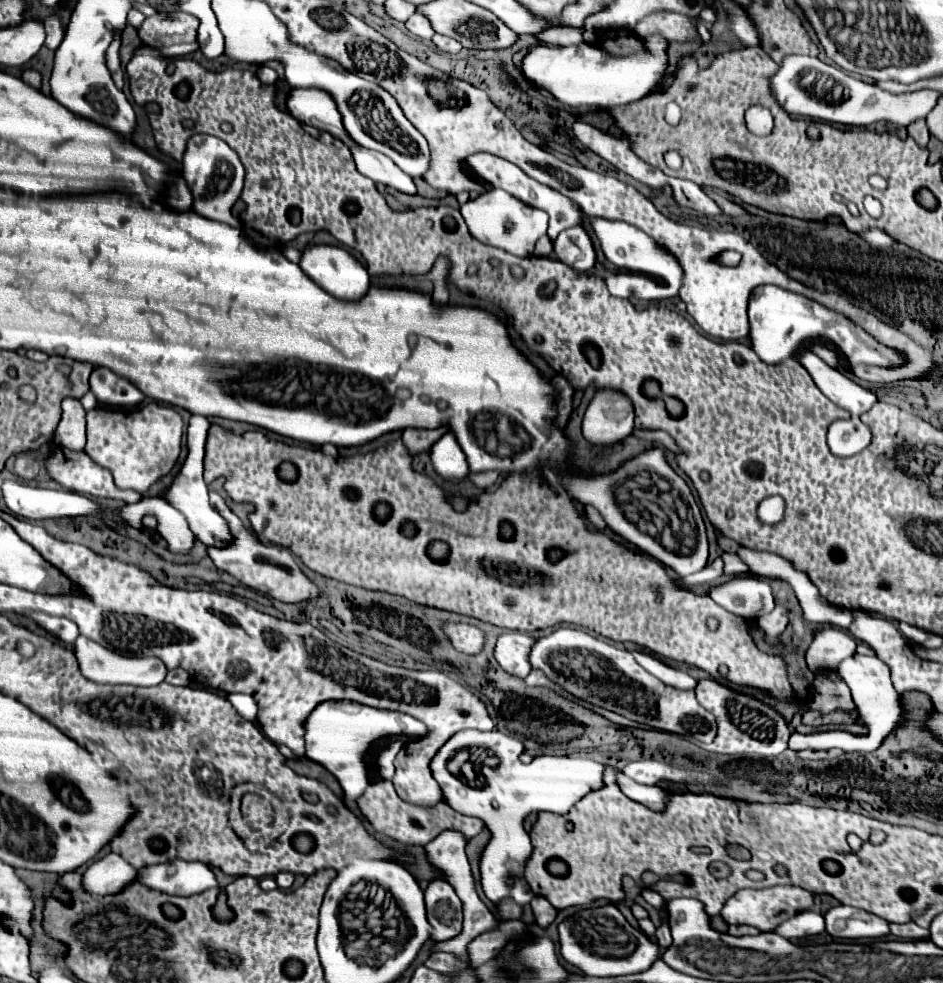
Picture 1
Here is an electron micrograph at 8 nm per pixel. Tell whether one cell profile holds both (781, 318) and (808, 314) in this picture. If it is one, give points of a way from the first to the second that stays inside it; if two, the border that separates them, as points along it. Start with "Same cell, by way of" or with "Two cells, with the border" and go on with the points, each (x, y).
Same cell, by way of (807, 312)

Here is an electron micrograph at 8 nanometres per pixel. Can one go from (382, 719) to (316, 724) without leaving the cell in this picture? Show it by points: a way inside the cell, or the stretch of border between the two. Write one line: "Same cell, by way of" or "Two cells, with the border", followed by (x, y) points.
Same cell, by way of (349, 722)

